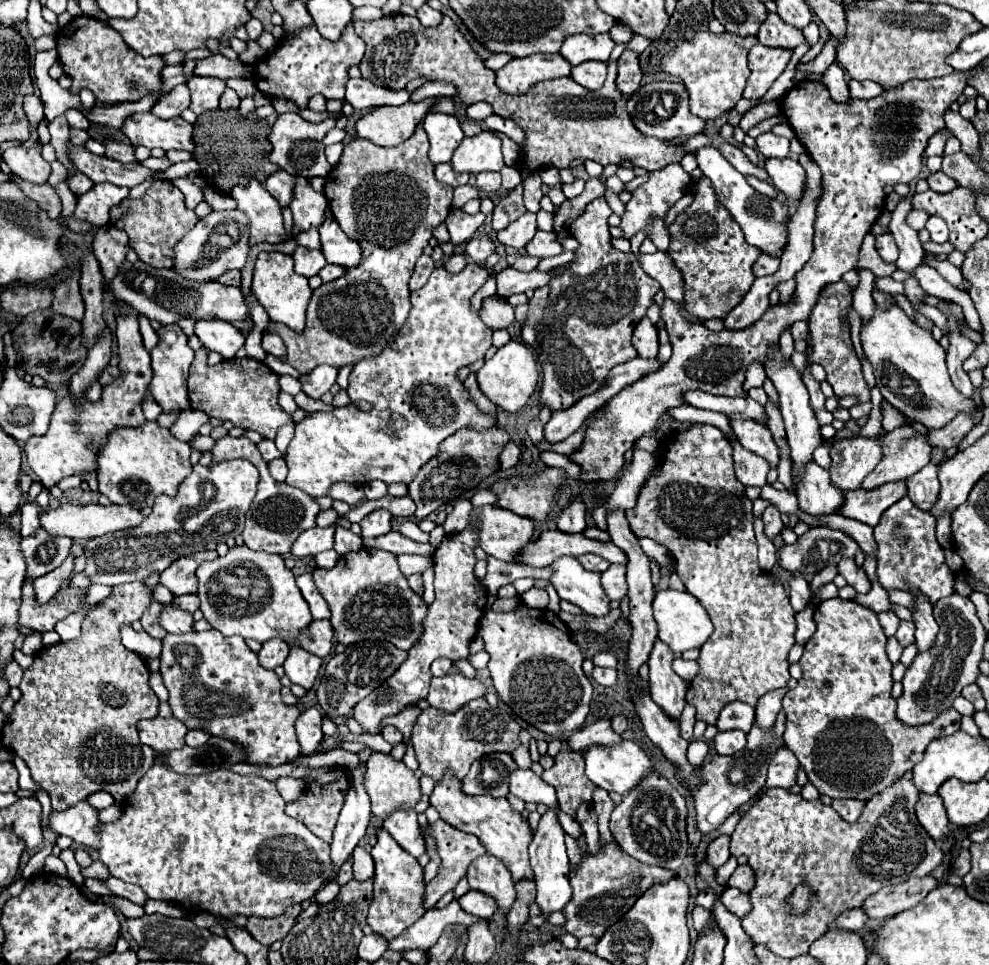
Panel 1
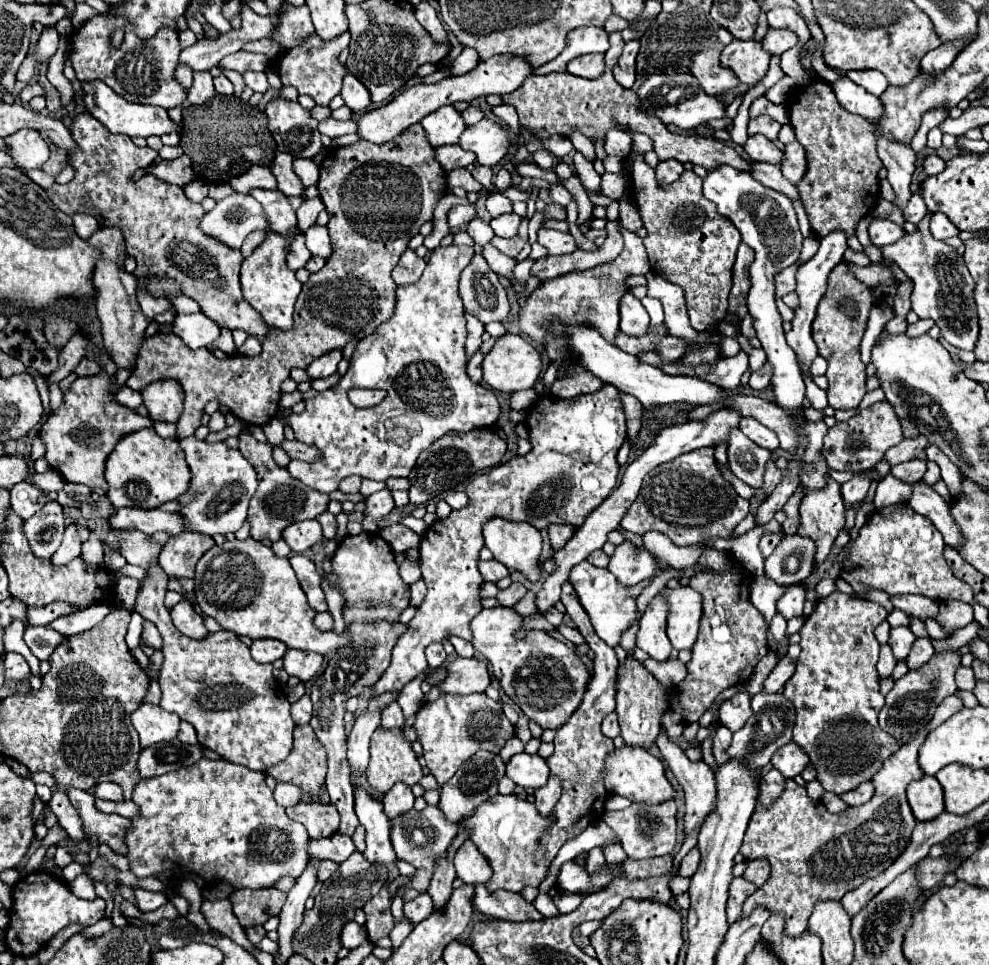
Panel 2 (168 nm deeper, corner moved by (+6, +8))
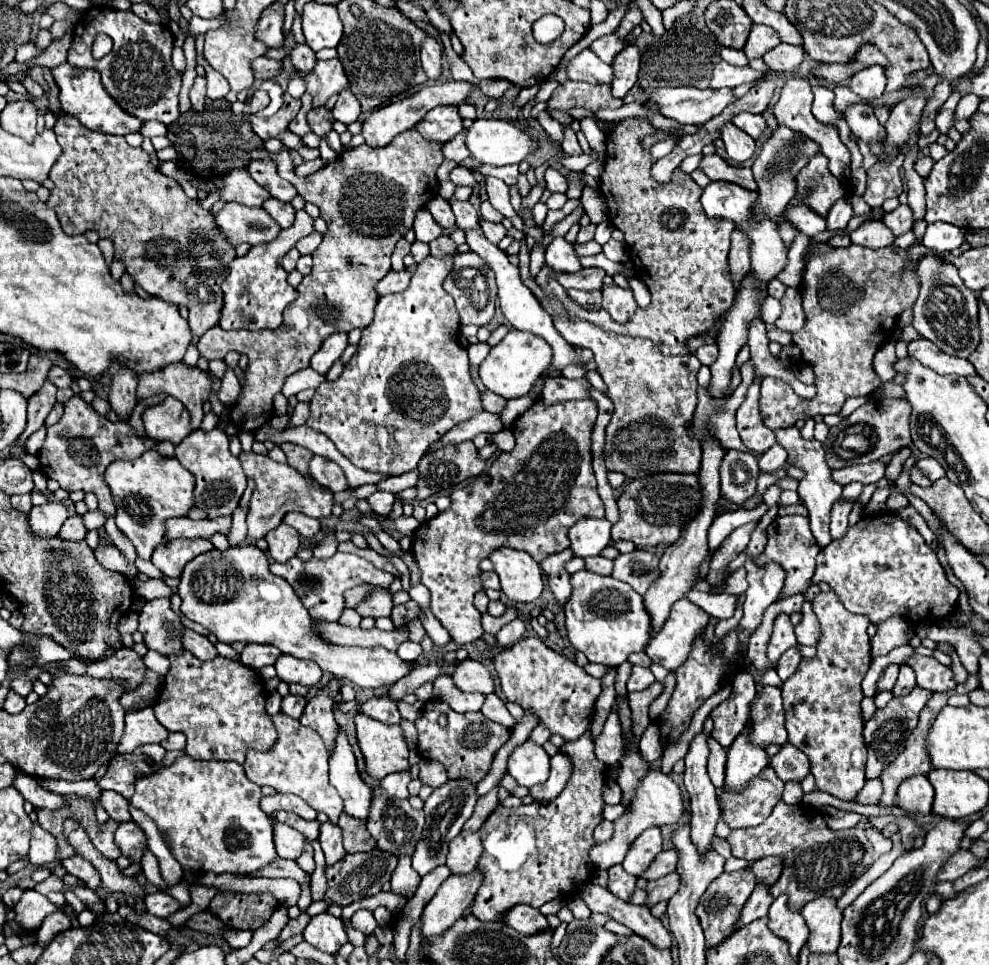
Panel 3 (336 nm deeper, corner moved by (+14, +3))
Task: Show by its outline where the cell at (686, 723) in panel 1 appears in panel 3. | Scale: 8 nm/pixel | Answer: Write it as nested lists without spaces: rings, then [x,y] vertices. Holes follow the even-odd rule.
[[[650,723],[648,729],[644,731],[642,739],[640,739],[640,749],[642,749],[642,757],[646,759],[646,763],[654,763],[660,759],[660,727],[656,723]]]

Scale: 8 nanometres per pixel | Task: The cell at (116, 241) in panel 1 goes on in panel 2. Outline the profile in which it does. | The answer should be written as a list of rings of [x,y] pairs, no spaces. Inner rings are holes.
[[[100,226],[86,242],[90,246],[96,246],[96,250],[100,250],[100,258],[96,262],[92,280],[96,286],[96,310],[102,322],[104,346],[108,348],[112,360],[120,368],[126,368],[136,358],[136,352],[142,342],[142,334],[148,328],[148,318],[142,314],[136,302],[136,278],[134,274],[128,274],[124,270],[124,258],[126,258],[124,238],[122,232],[116,230],[116,226]]]

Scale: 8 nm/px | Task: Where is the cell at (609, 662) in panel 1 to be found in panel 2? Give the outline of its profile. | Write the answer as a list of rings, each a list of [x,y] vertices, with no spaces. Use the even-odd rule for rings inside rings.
[[[560,624],[558,626],[558,632],[566,638],[566,640],[570,640],[574,646],[580,646],[580,644],[584,644],[584,638],[580,636],[580,632],[576,630],[576,628],[568,628],[568,626],[564,626],[564,624]]]

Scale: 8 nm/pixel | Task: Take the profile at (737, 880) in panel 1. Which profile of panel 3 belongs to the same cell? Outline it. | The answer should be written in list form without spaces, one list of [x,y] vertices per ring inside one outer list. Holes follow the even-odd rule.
[[[766,857],[766,859],[760,859],[756,861],[752,867],[750,867],[756,875],[758,881],[766,883],[766,885],[774,885],[782,873],[782,859],[778,857]]]

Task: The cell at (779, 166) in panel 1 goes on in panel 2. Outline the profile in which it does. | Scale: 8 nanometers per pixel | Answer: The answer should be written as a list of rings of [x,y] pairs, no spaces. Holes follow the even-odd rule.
[[[760,134],[750,136],[744,142],[744,150],[748,152],[750,160],[754,160],[754,162],[768,162],[768,164],[774,164],[774,166],[782,166],[784,152],[774,142],[770,142],[768,138],[764,138]]]

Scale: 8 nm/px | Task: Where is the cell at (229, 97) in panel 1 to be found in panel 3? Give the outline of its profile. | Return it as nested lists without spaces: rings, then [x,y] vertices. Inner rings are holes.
[[[206,69],[206,79],[208,79],[208,97],[210,97],[212,101],[224,99],[226,93],[230,91],[226,79],[224,79],[218,71],[212,71],[212,69]]]

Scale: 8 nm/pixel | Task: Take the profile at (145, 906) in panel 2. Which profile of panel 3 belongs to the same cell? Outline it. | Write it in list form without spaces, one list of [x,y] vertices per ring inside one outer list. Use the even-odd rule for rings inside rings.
[[[162,891],[160,893],[152,893],[152,895],[146,895],[144,903],[146,903],[148,913],[150,915],[156,915],[156,917],[170,917],[172,913],[176,913],[176,911],[182,909],[182,905],[176,899],[172,899],[170,895],[166,895]]]

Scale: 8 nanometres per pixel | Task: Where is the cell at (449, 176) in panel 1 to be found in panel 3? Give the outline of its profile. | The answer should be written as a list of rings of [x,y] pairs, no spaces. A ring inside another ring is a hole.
[[[466,129],[460,135],[456,135],[450,143],[444,143],[444,147],[442,147],[444,157],[450,159],[450,161],[456,161],[458,165],[462,165],[470,157],[470,151],[468,151],[464,141],[466,141]]]

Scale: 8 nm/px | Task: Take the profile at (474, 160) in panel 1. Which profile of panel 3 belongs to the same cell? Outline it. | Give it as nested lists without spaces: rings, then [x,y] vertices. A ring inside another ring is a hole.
[[[478,119],[468,129],[466,145],[478,163],[510,165],[520,163],[540,147],[524,129],[504,119]]]

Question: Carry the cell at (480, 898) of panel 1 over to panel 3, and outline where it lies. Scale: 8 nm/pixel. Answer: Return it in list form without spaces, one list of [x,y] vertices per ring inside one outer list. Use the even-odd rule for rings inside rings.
[[[530,905],[512,907],[506,913],[504,921],[506,921],[506,925],[510,925],[516,931],[520,931],[522,935],[534,935],[538,931],[546,931],[546,927],[548,927],[546,917],[538,909],[530,907]]]

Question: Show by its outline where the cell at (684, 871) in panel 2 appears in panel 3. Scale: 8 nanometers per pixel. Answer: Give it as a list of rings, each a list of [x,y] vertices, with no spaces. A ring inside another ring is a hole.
[[[670,873],[662,879],[656,879],[656,881],[648,881],[646,885],[646,907],[652,907],[660,901],[668,901],[676,889],[678,889],[678,873]]]

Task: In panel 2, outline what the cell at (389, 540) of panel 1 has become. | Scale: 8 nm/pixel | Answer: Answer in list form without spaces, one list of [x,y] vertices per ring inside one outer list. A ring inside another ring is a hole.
[[[392,524],[392,526],[380,528],[380,536],[392,546],[392,550],[396,554],[404,554],[406,550],[418,548],[418,544],[420,544],[420,536],[402,524]]]

